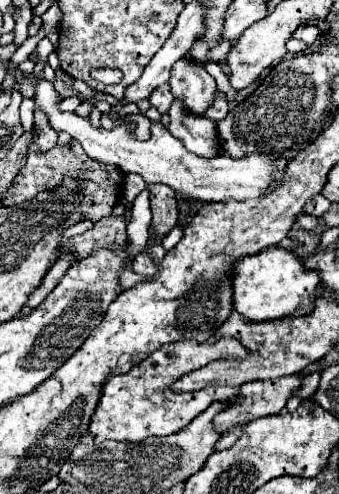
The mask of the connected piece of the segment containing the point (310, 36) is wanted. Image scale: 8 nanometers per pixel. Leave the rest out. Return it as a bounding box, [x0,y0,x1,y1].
[293,26,319,44]

